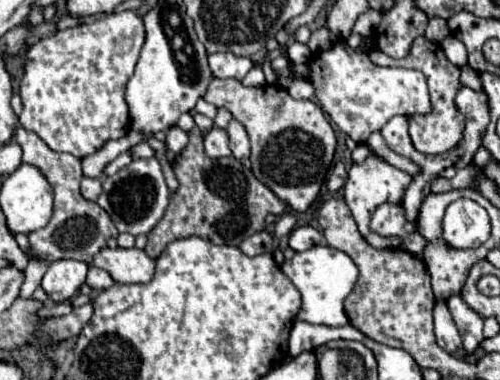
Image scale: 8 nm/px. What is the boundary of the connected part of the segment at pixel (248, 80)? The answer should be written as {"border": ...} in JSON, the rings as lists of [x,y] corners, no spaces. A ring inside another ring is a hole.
{"border":[[[252,67],[252,69],[248,71],[248,75],[244,77],[242,83],[244,83],[246,87],[260,87],[260,85],[264,85],[266,79],[264,79],[262,69],[260,69],[260,67]]]}

